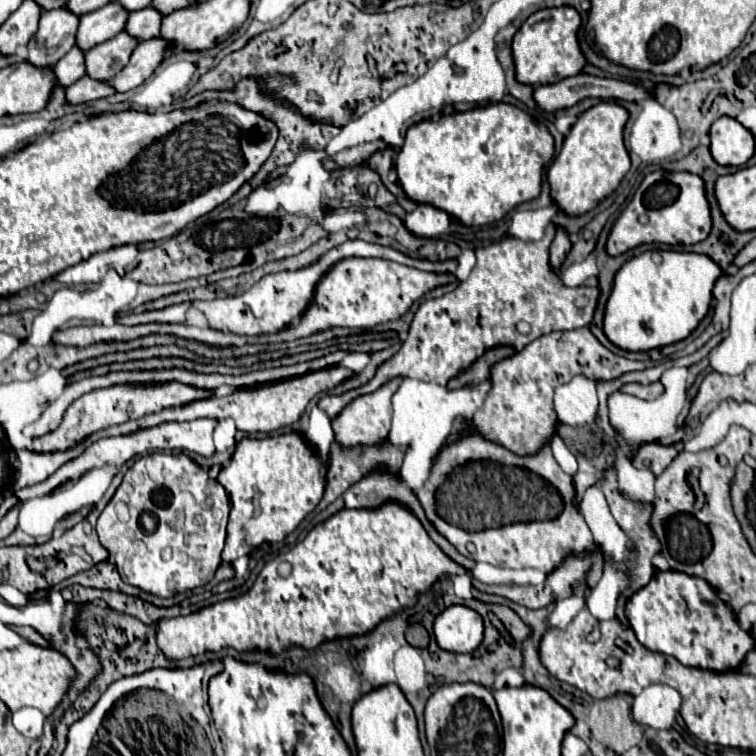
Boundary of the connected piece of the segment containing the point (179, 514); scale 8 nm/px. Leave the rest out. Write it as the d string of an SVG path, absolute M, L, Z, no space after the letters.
M148 453L126 471L122 485L100 513L96 531L126 583L160 597L170 597L176 591L204 585L214 577L222 563L220 553L226 539L228 509L230 501L224 487L216 479L210 479L208 471L186 453Z

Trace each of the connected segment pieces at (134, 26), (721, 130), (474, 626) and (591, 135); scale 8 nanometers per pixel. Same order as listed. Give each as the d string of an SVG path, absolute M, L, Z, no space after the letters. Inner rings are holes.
M152 5L140 9L140 11L132 11L126 23L126 31L142 41L160 35L160 23L162 23L162 15L160 11L152 11Z
M720 117L710 127L710 151L720 165L744 165L754 155L754 137L732 117Z
M450 605L434 619L434 637L440 649L472 653L482 643L482 617L466 605Z
M602 101L584 111L568 137L564 139L560 155L548 167L548 181L552 197L570 215L590 211L600 199L610 195L630 169L630 155L624 147L624 125L630 113L614 103Z

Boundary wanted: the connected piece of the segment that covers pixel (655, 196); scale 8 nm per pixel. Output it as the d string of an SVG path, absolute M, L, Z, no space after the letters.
M654 171L642 179L628 207L614 221L614 227L606 241L606 251L608 255L614 257L642 243L692 245L706 239L710 227L712 227L712 219L704 195L704 181L692 173Z

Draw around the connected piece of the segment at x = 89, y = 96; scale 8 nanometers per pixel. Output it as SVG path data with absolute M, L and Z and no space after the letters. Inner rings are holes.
M84 75L82 79L78 79L66 89L66 99L70 103L84 103L84 101L94 101L114 93L116 91L112 91L110 83L96 83L96 79L88 79L88 75Z

